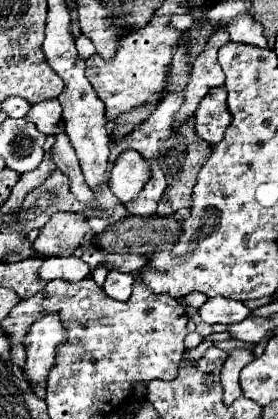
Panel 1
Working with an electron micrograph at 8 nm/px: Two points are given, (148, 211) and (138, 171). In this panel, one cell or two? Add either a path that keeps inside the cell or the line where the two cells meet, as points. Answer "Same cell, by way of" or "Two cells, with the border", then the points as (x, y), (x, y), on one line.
Two cells, with the border (125, 204), (135, 199), (144, 188), (144, 185), (151, 180), (152, 170), (148, 165), (148, 161)

